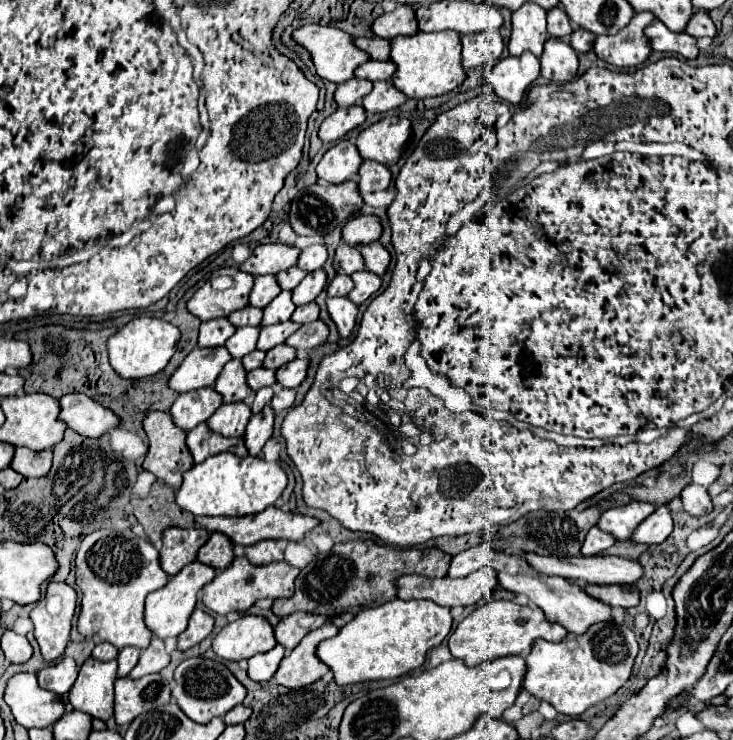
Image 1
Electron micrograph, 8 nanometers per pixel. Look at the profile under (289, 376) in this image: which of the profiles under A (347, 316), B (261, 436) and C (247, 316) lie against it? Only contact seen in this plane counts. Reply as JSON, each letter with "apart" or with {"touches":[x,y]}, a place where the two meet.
{"A":"apart","B":"apart","C":"apart"}

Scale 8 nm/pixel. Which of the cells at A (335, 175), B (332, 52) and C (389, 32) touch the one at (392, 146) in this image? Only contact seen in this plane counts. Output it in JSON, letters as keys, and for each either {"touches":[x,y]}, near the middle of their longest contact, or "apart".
{"A":{"touches":[358,151]},"B":"apart","C":"apart"}

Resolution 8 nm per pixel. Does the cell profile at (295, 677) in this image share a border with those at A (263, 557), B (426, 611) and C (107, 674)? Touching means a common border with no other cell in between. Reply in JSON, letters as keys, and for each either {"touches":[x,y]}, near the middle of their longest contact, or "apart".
{"A":"apart","B":{"touches":[318,645]},"C":"apart"}

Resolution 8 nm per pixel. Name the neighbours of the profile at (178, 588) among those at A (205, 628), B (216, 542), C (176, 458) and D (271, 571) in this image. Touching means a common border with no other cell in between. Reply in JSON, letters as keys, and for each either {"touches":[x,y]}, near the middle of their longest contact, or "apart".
{"A":{"touches":[187,623]},"B":{"touches":[207,564]},"C":"apart","D":{"touches":[208,583]}}

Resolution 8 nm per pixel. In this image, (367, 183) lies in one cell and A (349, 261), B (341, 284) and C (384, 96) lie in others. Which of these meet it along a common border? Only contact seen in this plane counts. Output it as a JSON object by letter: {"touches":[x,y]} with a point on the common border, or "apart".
{"A":"apart","B":"apart","C":"apart"}

